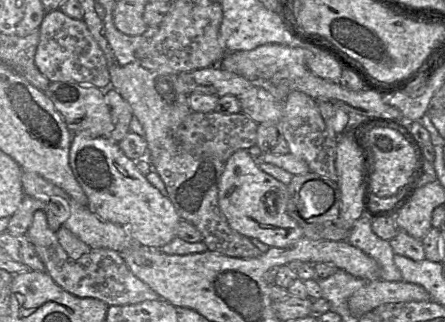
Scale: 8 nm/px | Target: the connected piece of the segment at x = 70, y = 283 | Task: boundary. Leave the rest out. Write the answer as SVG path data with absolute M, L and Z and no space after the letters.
M41 210L34 212L32 223L25 236L44 263L45 271L57 285L72 295L99 299L108 306L129 305L161 299L146 283L130 271L119 252L105 248L93 248L77 259L70 257L59 244L56 232L50 229L46 215Z

